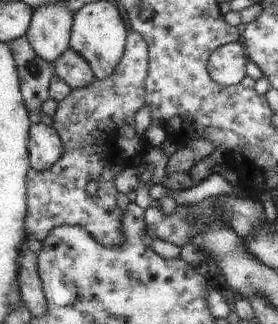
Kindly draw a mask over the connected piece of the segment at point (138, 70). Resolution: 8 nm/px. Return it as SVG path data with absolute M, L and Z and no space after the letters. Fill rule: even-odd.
M128 30L128 36L125 37L125 46L122 52L122 58L114 72L104 80L92 80L84 88L72 89L71 94L57 104L56 112L52 116L51 128L59 134L60 141L63 142L63 154L58 162L52 168L44 168L44 171L38 172L31 168L28 174L28 216L27 216L27 234L28 237L42 242L52 228L66 225L82 225L87 232L90 232L95 240L103 246L116 246L120 244L120 212L116 206L116 193L112 180L118 172L129 167L130 156L126 156L126 150L118 146L118 138L126 140L136 146L136 155L142 155L148 145L140 136L134 132L133 116L137 110L143 106L144 80L147 74L147 48L144 42L132 30ZM94 182L96 192L93 196L86 194L86 184Z

